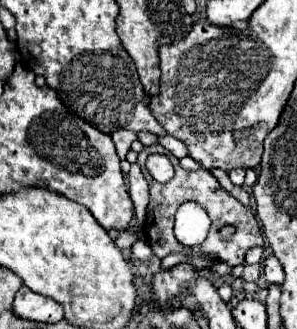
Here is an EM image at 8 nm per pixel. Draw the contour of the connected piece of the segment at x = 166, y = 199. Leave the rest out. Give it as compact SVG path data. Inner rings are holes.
M162 145L144 147L138 153L138 165L140 165L140 169L142 169L142 173L144 173L146 181L148 181L148 187L150 187L150 203L148 203L146 223L144 223L144 235L146 235L146 241L148 241L148 245L152 247L152 251L154 251L154 255L158 259L162 259L162 257L166 257L170 253L184 253L184 255L192 255L188 259L188 263L194 269L206 269L206 267L210 267L210 261L222 261L222 263L226 263L230 267L238 267L238 265L244 263L244 257L246 257L248 249L252 249L256 245L264 247L264 237L260 233L258 219L252 213L252 209L240 205L238 199L232 199L228 195L228 191L222 189L222 185L216 181L216 177L210 171L206 171L206 169L198 169L198 171L186 171L186 169L182 169L180 163L178 163L178 159L170 151L166 151ZM152 153L162 153L162 155L166 155L172 161L176 173L174 173L174 177L168 183L156 183L150 177L150 173L146 171L144 163L146 163L146 157L152 155ZM186 201L194 201L194 203L202 205L206 209L210 221L212 221L210 233L208 233L206 241L202 245L198 245L198 247L180 245L176 241L176 237L174 237L174 213ZM224 225L232 225L234 227L234 235L230 239L224 239L220 235L220 229Z

